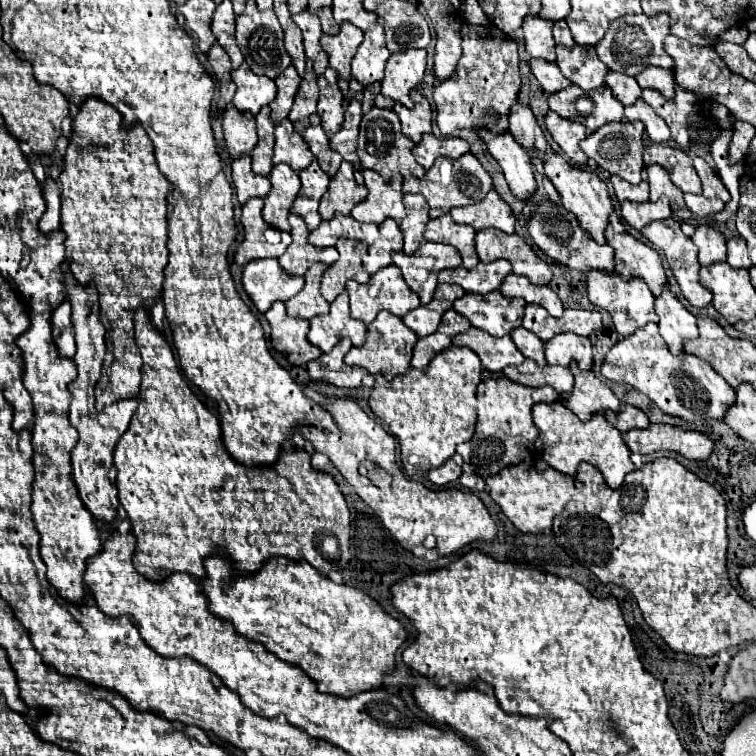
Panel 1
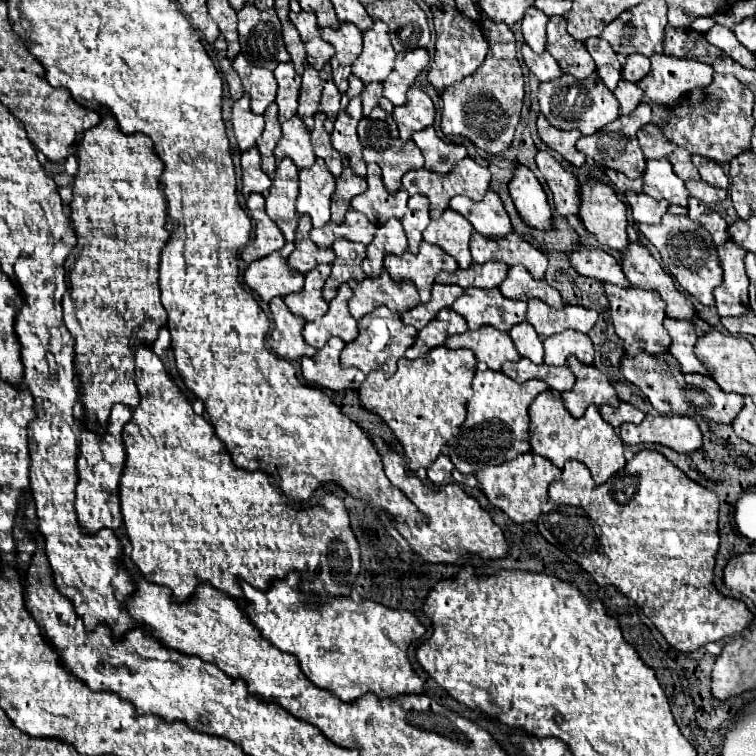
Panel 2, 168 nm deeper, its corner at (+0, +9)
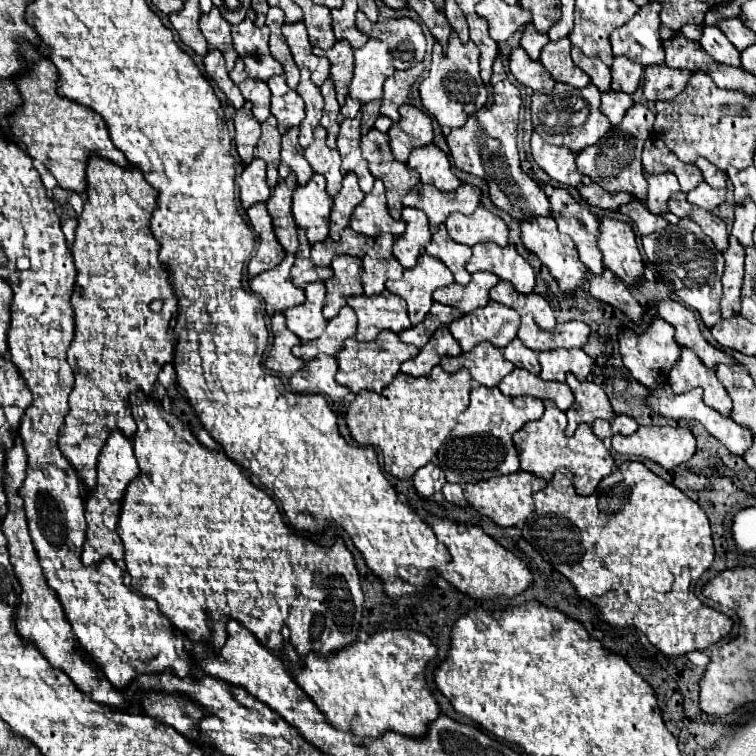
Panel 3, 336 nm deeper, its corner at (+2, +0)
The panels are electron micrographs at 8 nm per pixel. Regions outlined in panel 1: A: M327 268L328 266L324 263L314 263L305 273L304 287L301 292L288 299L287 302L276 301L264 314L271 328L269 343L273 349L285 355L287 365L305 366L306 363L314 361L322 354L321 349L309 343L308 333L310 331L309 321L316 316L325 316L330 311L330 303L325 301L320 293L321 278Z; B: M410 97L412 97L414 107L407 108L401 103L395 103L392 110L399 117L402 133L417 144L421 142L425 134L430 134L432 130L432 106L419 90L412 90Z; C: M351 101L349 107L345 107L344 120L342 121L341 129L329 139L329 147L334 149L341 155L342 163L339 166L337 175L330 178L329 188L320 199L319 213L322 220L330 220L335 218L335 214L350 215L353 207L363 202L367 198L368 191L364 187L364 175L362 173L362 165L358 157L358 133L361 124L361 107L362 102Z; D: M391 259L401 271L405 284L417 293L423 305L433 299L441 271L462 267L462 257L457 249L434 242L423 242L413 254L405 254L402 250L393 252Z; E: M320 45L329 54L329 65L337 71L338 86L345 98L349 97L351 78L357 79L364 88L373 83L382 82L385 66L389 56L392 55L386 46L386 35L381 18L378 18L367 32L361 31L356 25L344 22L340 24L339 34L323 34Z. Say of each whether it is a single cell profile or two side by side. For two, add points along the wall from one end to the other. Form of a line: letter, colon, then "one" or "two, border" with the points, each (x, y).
A: two, border (285, 302), (286, 312), (290, 316), (304, 318), (308, 321)
B: one
C: two, border (342, 160), (346, 160), (352, 166), (354, 179), (363, 186)
D: one
E: two, border (364, 32), (363, 38), (354, 52), (350, 63), (352, 77)

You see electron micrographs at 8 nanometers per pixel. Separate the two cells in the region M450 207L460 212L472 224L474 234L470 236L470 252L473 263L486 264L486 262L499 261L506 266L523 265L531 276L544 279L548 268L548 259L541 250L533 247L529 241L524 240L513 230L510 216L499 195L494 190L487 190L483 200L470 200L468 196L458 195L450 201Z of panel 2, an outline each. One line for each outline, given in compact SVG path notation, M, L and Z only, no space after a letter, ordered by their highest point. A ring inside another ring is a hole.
M487 190L483 200L470 200L468 196L458 195L450 201L450 207L460 212L474 231L483 236L505 236L514 232L510 216L499 195L494 190Z
M474 231L474 234L470 236L470 252L473 259L473 263L486 264L486 262L499 261L506 264L506 266L523 265L531 276L536 279L544 279L545 273L548 268L548 259L541 250L533 247L529 241L524 240L524 237L520 236L516 232L510 232L505 236L483 236Z

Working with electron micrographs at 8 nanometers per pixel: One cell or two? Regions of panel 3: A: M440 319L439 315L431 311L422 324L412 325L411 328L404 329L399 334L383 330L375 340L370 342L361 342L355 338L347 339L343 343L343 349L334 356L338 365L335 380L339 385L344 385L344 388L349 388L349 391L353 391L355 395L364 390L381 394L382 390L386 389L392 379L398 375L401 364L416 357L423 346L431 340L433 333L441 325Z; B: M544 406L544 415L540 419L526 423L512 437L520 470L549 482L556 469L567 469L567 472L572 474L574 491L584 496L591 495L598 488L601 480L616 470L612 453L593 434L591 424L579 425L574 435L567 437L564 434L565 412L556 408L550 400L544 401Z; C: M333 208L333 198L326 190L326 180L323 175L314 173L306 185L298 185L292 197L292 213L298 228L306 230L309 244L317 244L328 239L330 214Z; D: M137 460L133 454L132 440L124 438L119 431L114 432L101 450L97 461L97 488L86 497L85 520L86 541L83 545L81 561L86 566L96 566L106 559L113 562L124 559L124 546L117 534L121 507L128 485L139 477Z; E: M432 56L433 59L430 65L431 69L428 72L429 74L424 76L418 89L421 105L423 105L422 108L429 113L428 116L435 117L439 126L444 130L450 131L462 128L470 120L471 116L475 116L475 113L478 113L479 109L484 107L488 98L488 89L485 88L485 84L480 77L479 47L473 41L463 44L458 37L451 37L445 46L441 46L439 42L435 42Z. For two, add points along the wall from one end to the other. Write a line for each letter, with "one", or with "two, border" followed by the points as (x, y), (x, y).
A: two, border (398, 334), (404, 342), (414, 344), (420, 349)
B: one
C: one
D: one
E: one

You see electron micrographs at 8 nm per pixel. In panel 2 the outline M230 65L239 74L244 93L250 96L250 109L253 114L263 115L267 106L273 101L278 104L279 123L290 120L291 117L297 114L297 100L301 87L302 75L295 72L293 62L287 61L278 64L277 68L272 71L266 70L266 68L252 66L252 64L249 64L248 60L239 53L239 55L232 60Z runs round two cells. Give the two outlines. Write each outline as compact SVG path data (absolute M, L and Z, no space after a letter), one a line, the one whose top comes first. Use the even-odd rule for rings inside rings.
M241 53L230 63L240 76L244 93L250 96L253 114L263 115L267 106L276 99L278 84L272 70L252 66Z
M291 61L278 64L277 68L273 70L273 75L278 84L274 101L278 104L279 123L283 123L297 114L297 100L302 75L295 72L294 64Z

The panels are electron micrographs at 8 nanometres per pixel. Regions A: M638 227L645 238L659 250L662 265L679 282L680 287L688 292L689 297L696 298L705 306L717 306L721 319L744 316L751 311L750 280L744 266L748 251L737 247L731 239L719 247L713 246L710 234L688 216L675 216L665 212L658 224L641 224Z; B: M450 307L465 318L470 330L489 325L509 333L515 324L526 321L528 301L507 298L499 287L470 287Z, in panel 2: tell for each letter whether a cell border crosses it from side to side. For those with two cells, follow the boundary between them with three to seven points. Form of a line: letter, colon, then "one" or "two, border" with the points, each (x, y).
A: two, border (716, 247), (715, 251), (722, 276), (721, 283), (713, 289), (714, 303)
B: one

